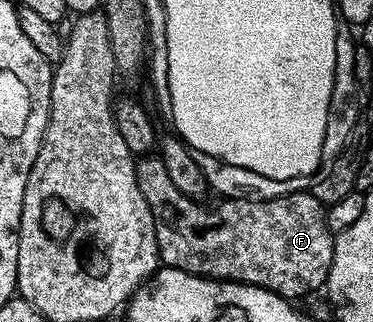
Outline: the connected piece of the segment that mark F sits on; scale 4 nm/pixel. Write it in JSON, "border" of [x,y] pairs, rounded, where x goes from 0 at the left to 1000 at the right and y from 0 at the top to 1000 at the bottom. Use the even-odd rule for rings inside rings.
{"border":[[[378,484],[365,494],[365,509],[362,559],[373,571],[373,596],[383,596],[383,621],[394,621],[394,646],[405,646],[405,683],[416,683],[421,798],[442,826],[547,863],[582,863],[590,876],[702,888],[777,932],[799,932],[836,901],[858,904],[882,866],[898,730],[871,680],[874,643],[845,621],[836,596],[794,590],[745,615],[592,621],[584,640],[547,640],[547,624],[507,615],[458,571],[458,547],[448,547],[442,500],[429,484]]]}

